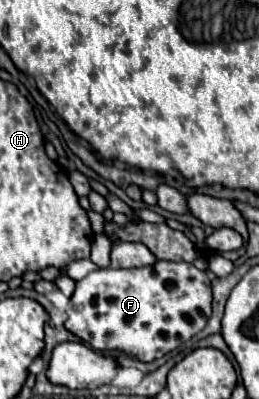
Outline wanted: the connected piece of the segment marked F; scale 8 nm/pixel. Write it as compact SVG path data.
M156 261L146 267L130 267L130 269L114 269L100 267L92 271L88 277L76 281L74 293L70 297L68 307L64 309L66 321L64 327L74 333L84 345L94 351L122 351L142 363L150 363L154 359L164 357L174 351L196 333L200 333L206 321L212 317L212 275L210 271L200 271L194 263L186 261Z

